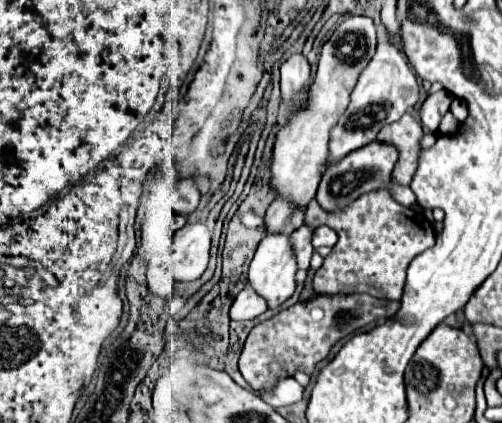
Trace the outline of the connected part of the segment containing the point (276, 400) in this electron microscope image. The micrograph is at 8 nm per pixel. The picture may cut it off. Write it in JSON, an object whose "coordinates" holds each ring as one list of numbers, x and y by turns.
{"coordinates":[[292,377,275,383,271,391,259,391,259,397,265,399,271,407,287,407,302,399,304,388]]}

